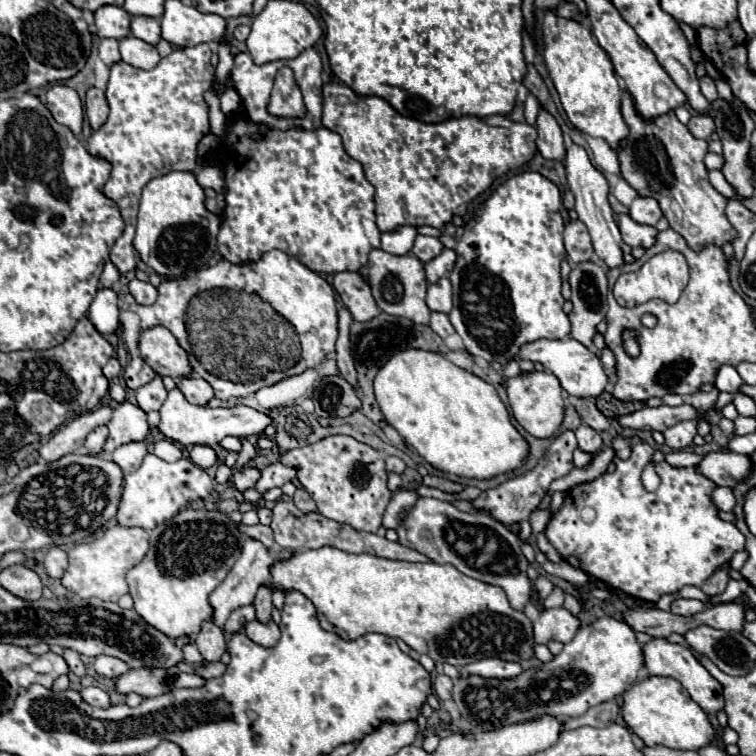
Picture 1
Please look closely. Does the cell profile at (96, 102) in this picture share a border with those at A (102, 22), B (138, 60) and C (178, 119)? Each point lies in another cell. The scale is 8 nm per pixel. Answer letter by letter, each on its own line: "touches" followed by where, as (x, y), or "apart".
A: apart
B: apart
C: touches (108, 111)

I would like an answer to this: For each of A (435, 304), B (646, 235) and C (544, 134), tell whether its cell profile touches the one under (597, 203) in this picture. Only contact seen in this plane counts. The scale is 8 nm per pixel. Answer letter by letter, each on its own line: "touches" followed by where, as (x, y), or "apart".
A: apart
B: touches (618, 227)
C: touches (564, 151)

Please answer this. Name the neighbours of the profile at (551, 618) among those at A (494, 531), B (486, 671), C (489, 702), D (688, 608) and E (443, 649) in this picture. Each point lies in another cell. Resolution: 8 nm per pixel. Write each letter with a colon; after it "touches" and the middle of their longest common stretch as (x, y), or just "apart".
A: apart
B: apart
C: touches (572, 637)
D: apart
E: touches (533, 631)

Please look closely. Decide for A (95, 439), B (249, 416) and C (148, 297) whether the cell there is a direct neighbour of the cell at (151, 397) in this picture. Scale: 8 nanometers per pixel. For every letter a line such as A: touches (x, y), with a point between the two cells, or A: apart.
A: apart
B: touches (163, 402)
C: apart

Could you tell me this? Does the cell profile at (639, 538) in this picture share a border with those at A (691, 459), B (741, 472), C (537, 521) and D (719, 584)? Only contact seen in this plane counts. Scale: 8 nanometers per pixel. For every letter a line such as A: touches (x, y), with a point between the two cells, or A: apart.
A: touches (678, 466)
B: touches (706, 476)
C: touches (547, 522)
D: touches (712, 572)

